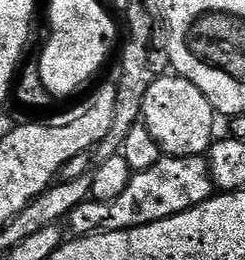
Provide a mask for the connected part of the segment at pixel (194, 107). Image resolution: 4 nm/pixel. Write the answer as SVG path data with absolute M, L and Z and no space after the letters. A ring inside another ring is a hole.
M168 75L157 79L145 94L145 107L141 124L149 127L149 135L157 139L160 154L168 157L202 157L216 140L217 114L209 99L189 79Z

